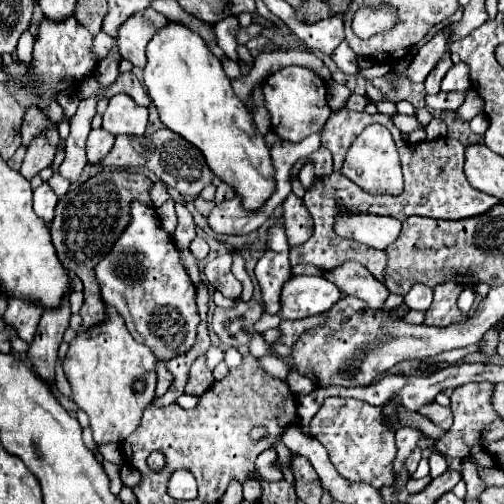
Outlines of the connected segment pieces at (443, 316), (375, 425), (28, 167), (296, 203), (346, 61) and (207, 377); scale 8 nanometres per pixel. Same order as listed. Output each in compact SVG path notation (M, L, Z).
M443 283L435 287L435 299L433 305L425 311L425 325L435 327L447 327L451 323L463 321L459 309L457 309L457 297L463 291L457 283Z
M327 397L309 427L311 435L329 451L329 459L337 473L347 481L367 483L377 489L389 487L395 481L395 431L387 419L383 419L383 407L371 407L351 397Z
M35 137L31 141L31 145L27 147L27 155L23 159L19 173L25 179L33 179L41 169L45 169L53 163L53 157L55 157L55 147L49 145L45 137Z
M287 195L283 201L283 219L287 227L289 245L301 245L313 235L313 223L307 207L303 207L303 199L297 195Z
M343 41L331 55L331 59L335 61L335 65L345 73L345 75L355 75L359 71L357 65L357 55L351 51L351 47Z
M199 357L199 359L191 365L185 393L189 393L189 395L203 395L203 393L207 391L207 387L211 387L211 381L215 381L215 379L213 379L211 371L209 371L207 365L205 365L205 357Z

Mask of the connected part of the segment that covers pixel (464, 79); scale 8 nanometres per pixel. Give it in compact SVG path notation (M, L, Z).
M457 63L453 65L443 83L441 83L441 91L469 91L471 89L471 81L469 81L469 67L465 63Z

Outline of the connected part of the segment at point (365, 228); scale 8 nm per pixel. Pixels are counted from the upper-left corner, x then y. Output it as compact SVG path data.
M341 213L335 231L341 237L355 239L357 243L375 247L375 249L387 249L401 231L401 221L391 217L379 217L379 215L367 215L367 213Z

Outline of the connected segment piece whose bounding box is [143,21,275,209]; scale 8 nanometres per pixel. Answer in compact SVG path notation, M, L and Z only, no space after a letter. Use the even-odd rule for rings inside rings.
M167 21L147 45L143 79L163 125L201 149L211 171L243 197L243 207L261 207L275 189L269 149L263 135L261 139L253 139L255 125L251 111L233 93L231 79L205 41L185 23Z

